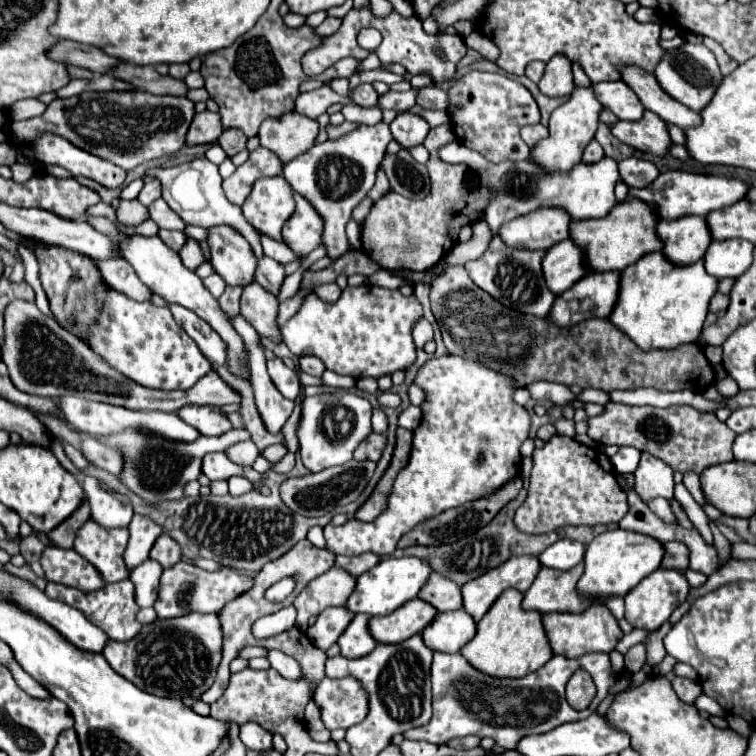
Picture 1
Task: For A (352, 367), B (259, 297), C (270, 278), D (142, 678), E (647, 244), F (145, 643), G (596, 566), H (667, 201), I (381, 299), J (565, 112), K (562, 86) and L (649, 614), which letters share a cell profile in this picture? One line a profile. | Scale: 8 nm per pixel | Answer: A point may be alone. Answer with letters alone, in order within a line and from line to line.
A I
B
C
D F
E
G
H
J
K
L

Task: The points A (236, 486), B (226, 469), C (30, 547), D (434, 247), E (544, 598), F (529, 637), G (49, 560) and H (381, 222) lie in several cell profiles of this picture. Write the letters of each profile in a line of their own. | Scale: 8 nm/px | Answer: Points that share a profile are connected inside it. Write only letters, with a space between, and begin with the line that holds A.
A
B
C
D H
E
F
G

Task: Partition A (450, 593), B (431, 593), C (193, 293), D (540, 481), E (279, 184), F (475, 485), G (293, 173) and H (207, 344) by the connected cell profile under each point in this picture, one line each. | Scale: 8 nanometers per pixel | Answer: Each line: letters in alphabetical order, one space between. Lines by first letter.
A B
C
D
E
F
G
H

